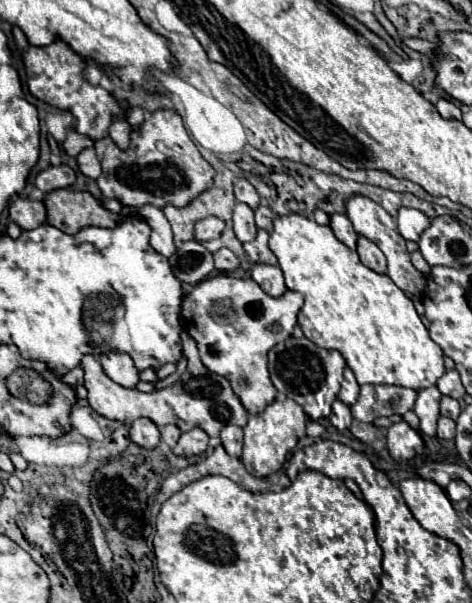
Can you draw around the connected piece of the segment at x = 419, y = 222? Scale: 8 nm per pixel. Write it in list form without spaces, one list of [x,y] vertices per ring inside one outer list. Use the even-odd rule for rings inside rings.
[[[401,208],[397,214],[397,226],[405,240],[419,242],[421,232],[429,226],[429,218],[415,208]]]

